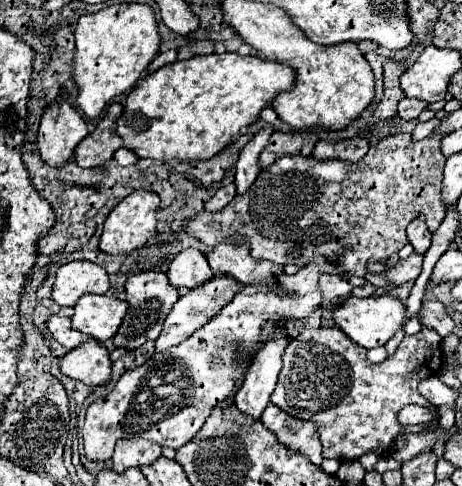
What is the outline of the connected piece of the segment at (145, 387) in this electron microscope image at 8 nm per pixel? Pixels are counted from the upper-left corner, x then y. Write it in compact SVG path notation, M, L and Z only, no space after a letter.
M315 258L311 264L303 266L295 276L287 276L283 274L281 278L277 278L279 284L283 284L289 292L297 292L297 298L287 298L287 296L279 296L277 292L265 292L259 290L257 286L245 286L243 290L239 290L235 294L235 298L231 300L231 304L227 304L217 318L213 318L211 322L207 322L207 326L203 326L203 330L197 330L191 338L187 338L185 342L181 342L179 346L173 346L171 350L167 350L167 354L153 354L143 366L127 370L115 384L115 388L107 394L97 398L89 408L87 408L87 416L85 416L85 424L83 424L83 444L85 444L85 456L93 462L105 462L113 456L113 448L115 442L121 438L133 438L135 434L139 434L139 438L147 438L157 442L159 446L169 446L173 450L179 450L181 446L185 446L203 426L203 422L207 420L207 414L223 400L227 398L233 390L239 390L241 386L241 378L243 378L243 370L235 364L237 354L245 354L253 348L257 348L259 338L261 338L261 326L267 320L299 320L299 318L307 318L313 314L315 308L321 306L321 292L317 288L317 278L319 274L329 272L329 274L343 274L343 270L337 264L327 262L325 258Z

